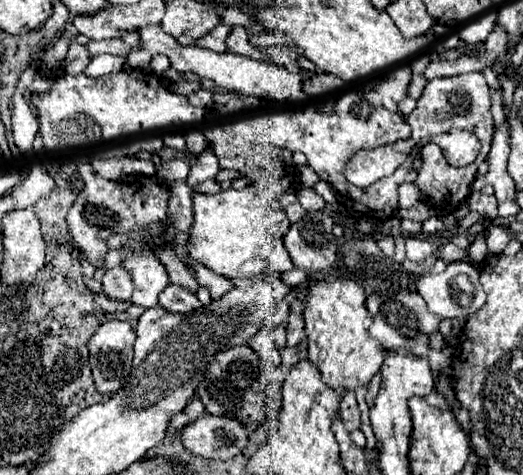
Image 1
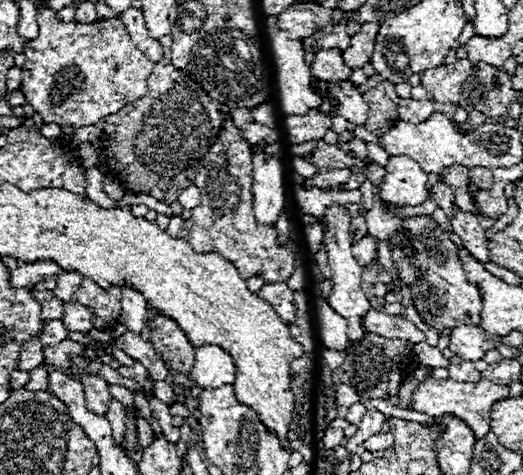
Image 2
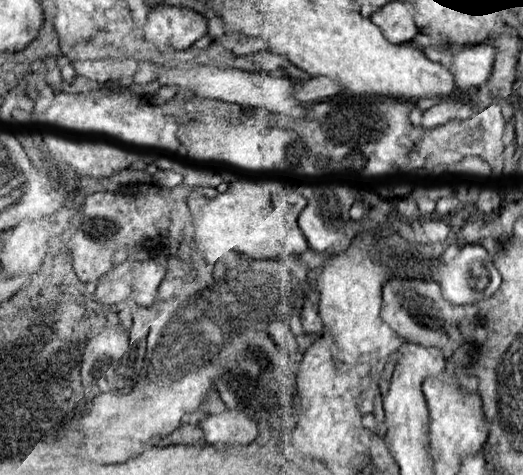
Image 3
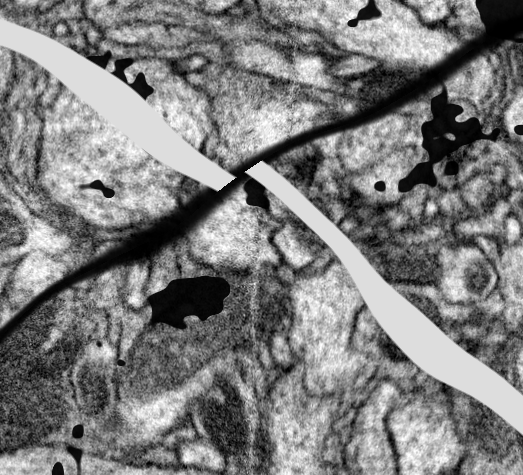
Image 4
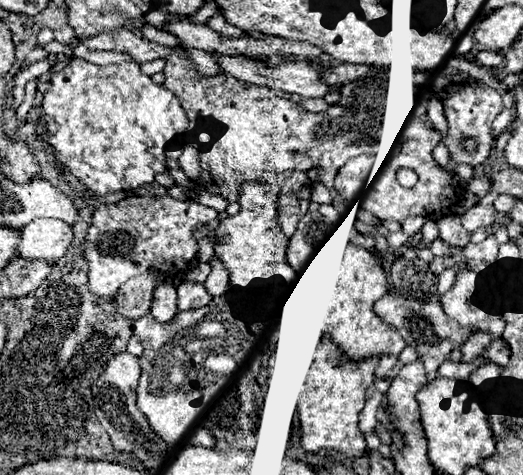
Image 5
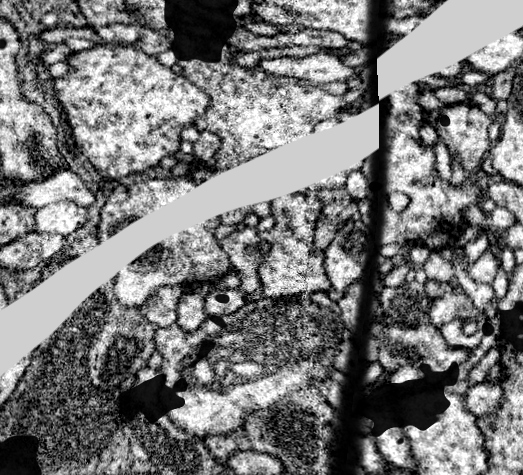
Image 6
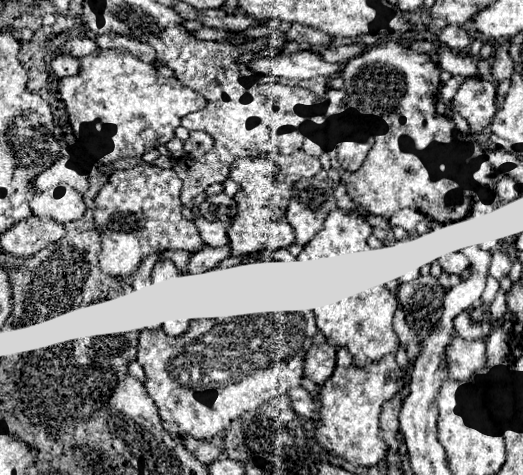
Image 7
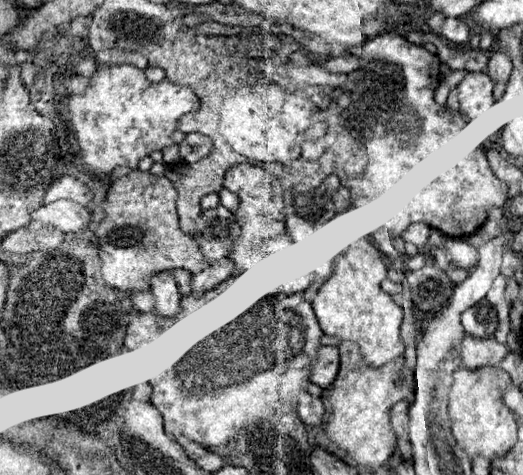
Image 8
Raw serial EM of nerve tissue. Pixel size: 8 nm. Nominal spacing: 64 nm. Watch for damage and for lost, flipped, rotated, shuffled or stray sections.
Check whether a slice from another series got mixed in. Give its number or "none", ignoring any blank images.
2

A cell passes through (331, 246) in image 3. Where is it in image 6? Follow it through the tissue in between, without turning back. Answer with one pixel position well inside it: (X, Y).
(353, 248)

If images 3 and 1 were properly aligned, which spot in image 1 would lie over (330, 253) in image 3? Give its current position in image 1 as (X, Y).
(316, 268)

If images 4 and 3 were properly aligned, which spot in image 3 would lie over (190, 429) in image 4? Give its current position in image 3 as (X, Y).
(218, 404)

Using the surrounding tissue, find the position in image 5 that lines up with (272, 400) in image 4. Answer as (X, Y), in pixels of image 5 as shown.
(265, 369)

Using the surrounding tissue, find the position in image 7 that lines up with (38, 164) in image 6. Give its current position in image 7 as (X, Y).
(29, 151)

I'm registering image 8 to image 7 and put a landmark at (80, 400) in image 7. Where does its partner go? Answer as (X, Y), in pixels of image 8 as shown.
(85, 414)

